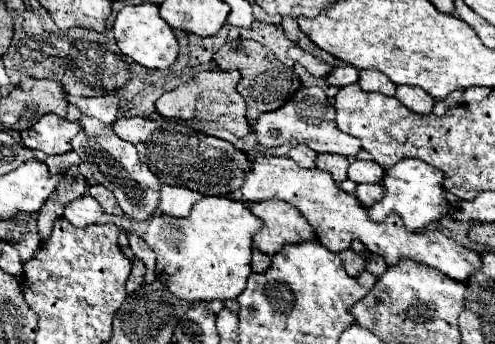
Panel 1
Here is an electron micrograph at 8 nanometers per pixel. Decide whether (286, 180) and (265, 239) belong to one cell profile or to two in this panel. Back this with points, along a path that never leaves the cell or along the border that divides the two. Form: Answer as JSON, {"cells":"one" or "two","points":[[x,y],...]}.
{"cells":"two","points":[[247,203],[277,198],[291,204],[294,208],[298,209],[298,212],[312,226],[316,239]]}

